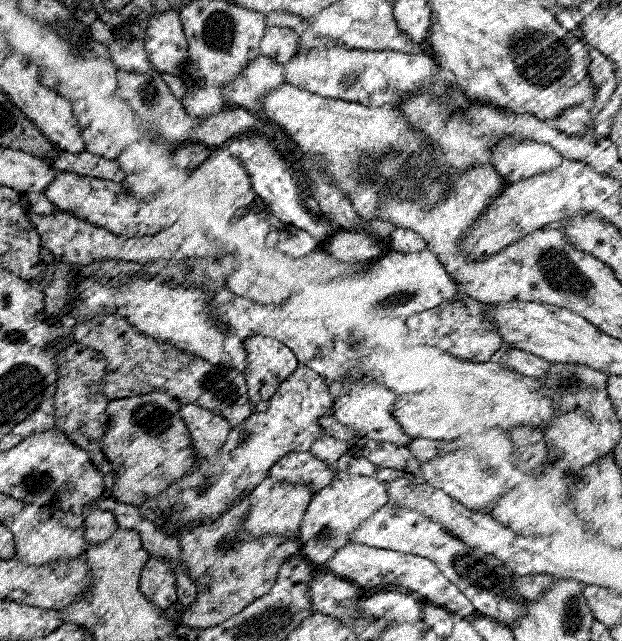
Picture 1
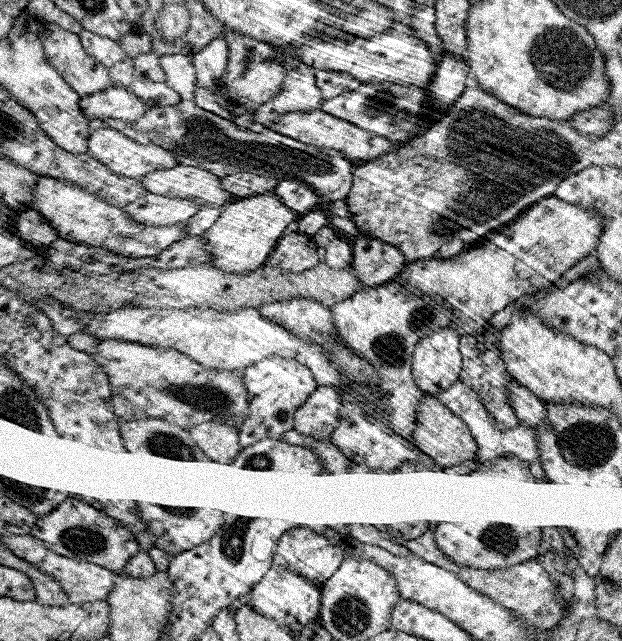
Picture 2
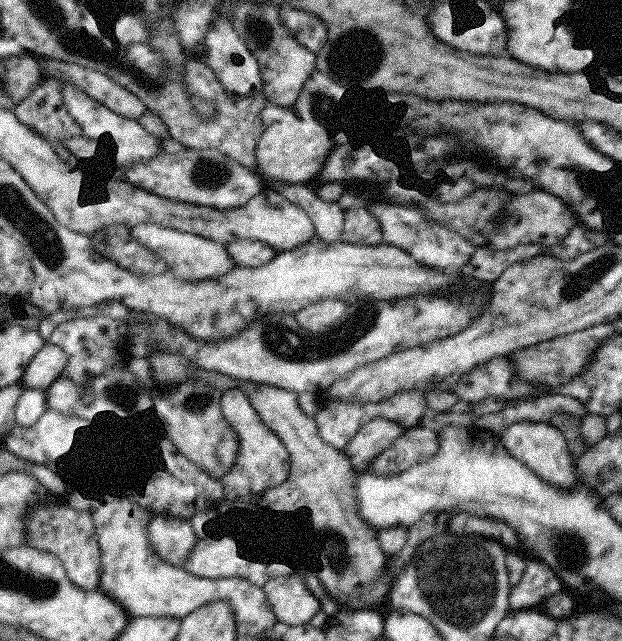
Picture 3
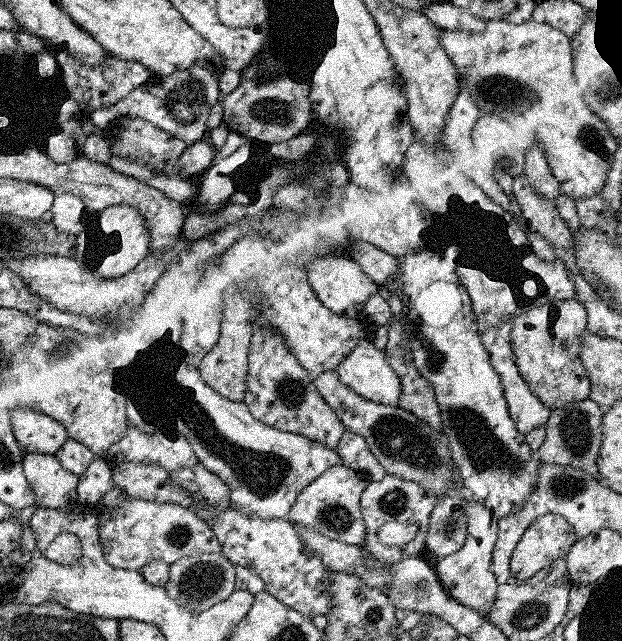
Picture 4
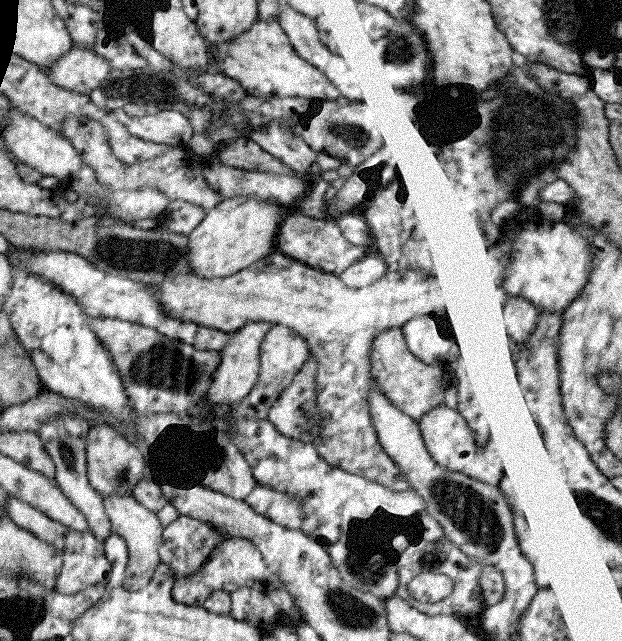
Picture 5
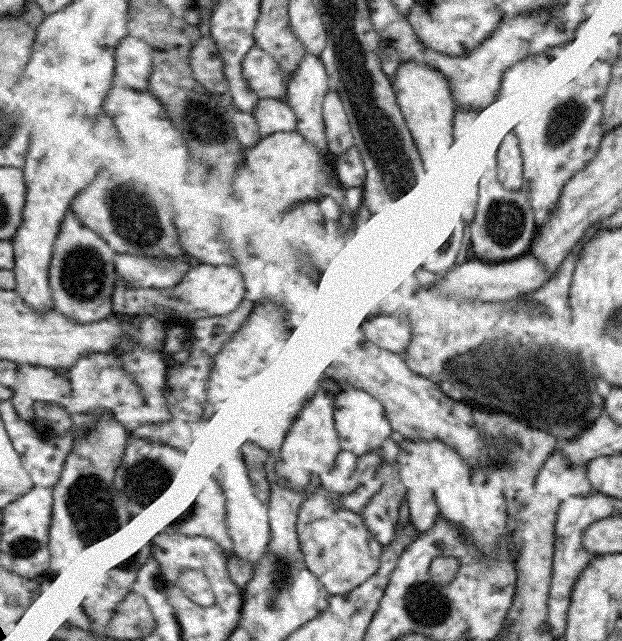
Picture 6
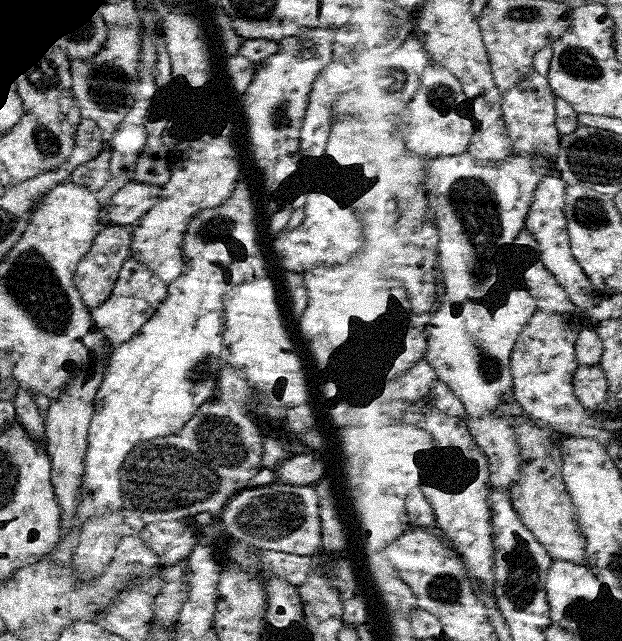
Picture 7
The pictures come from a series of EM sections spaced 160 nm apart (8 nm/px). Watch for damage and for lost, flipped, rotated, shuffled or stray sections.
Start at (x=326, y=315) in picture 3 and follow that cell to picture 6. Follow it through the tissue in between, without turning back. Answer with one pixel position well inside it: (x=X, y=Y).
(x=213, y=291)

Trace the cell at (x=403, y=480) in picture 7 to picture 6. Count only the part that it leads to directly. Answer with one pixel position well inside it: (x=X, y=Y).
(x=272, y=172)

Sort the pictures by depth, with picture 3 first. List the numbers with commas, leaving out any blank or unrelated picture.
3, 1, 2, 6, 5, 4, 7

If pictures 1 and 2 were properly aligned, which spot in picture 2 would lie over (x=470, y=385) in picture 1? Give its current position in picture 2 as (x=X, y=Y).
(x=504, y=434)

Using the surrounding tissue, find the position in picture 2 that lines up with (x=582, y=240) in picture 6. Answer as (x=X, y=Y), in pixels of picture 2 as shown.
(x=446, y=33)

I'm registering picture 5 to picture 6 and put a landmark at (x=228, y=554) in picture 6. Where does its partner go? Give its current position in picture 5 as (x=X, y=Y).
(x=427, y=545)

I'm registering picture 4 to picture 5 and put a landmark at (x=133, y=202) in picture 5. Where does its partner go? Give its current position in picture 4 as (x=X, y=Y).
(x=25, y=190)

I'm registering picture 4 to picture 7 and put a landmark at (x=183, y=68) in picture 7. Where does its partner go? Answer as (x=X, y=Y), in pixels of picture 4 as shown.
(x=591, y=330)

